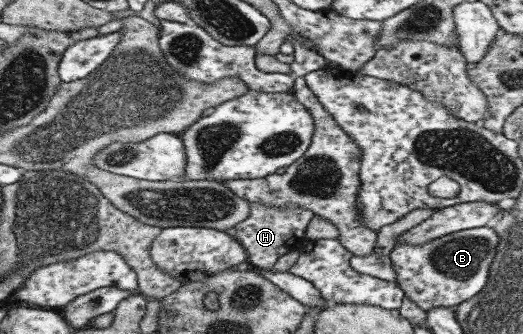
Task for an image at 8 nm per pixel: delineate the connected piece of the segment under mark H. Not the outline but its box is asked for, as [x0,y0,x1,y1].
[235,203,313,269]

